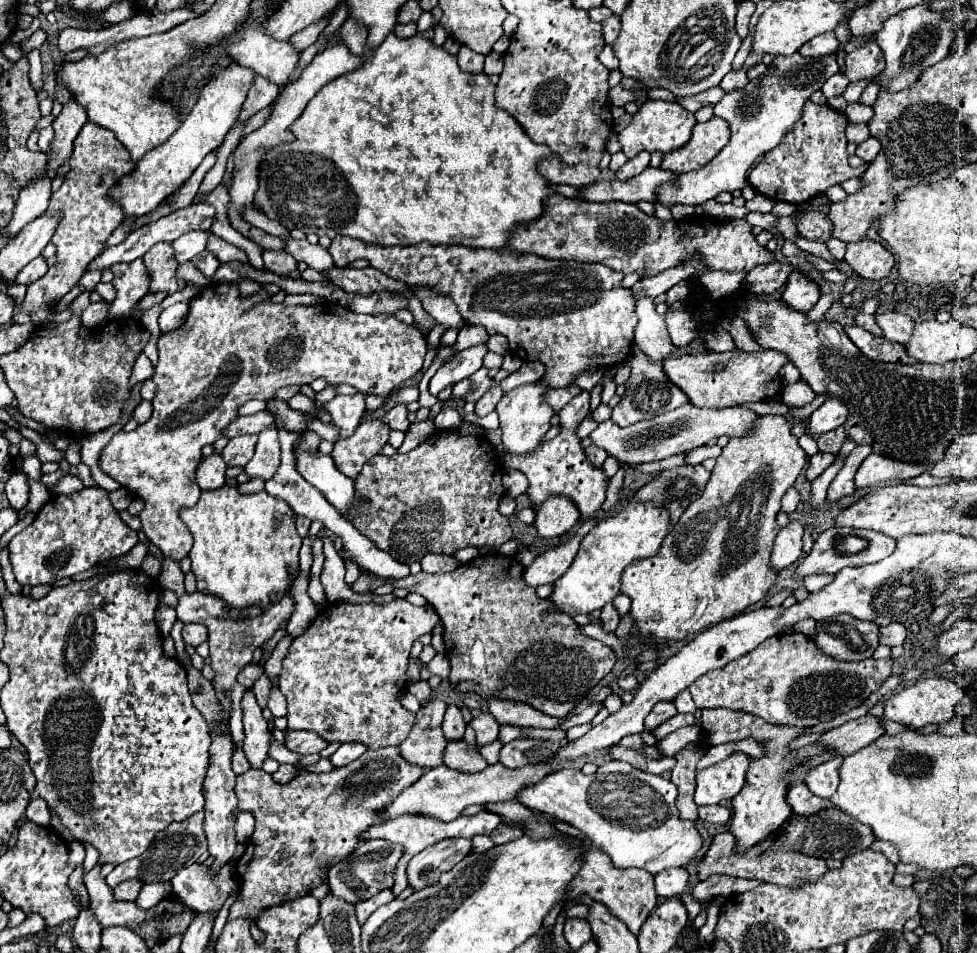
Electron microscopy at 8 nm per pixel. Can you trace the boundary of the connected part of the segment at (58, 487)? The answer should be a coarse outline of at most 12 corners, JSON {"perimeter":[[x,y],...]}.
{"perimeter":[[76,476],[60,478],[50,494],[80,492],[84,484]]}

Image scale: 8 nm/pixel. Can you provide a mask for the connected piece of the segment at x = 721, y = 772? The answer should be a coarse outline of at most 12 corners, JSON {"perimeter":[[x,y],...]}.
{"perimeter":[[734,752],[696,774],[696,804],[732,800],[752,758]]}

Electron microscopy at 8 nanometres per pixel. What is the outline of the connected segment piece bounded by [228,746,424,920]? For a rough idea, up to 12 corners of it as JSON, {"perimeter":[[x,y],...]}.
{"perimeter":[[398,746],[276,784],[238,776],[256,830],[228,920],[306,896],[424,774]]}

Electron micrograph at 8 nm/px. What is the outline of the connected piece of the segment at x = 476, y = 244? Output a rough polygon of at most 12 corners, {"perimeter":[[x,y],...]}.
{"perimeter":[[394,32],[264,154],[254,206],[502,248],[552,194],[486,74]]}

